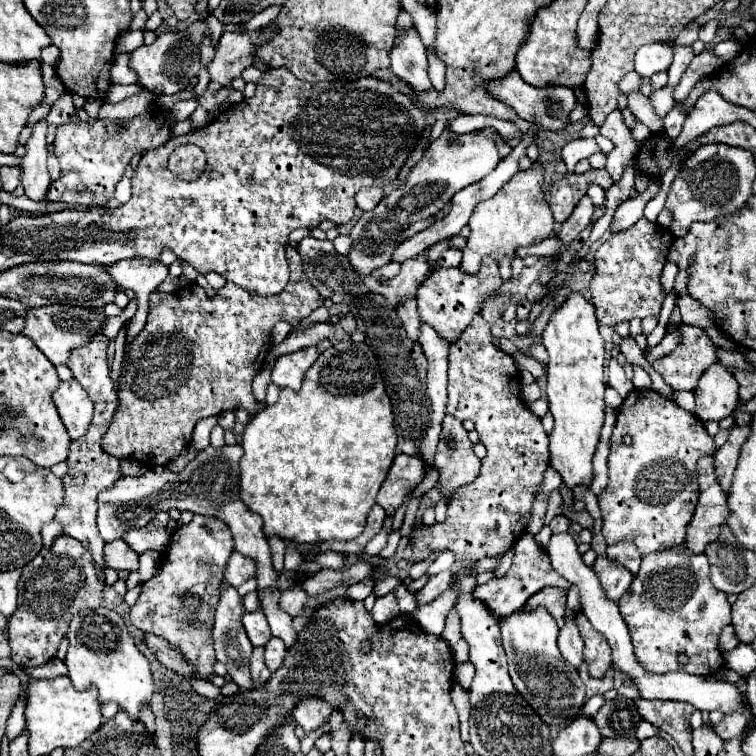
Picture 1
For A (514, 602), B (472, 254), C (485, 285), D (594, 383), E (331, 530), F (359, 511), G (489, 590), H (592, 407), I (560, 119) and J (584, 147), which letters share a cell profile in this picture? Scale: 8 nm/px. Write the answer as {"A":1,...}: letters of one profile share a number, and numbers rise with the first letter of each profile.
{"A":1,"B":2,"C":3,"D":4,"E":5,"F":5,"G":1,"H":4,"I":6,"J":7}

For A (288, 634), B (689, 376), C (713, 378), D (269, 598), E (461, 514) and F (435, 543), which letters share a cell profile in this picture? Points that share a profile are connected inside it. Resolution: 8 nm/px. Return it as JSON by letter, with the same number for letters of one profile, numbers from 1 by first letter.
{"A":1,"B":2,"C":3,"D":1,"E":4,"F":4}

